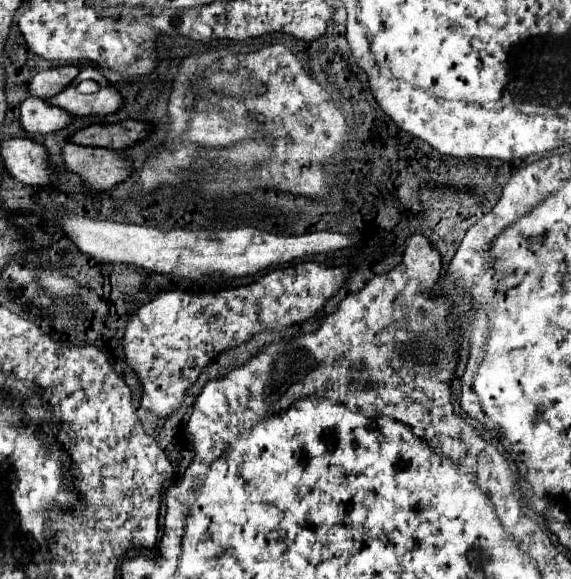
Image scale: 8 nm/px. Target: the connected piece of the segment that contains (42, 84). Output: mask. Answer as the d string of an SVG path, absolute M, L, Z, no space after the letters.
M65 65L65 67L57 67L57 69L47 69L37 73L31 83L29 83L29 93L33 97L53 97L59 91L63 91L65 85L71 85L77 77L79 69L75 65Z

